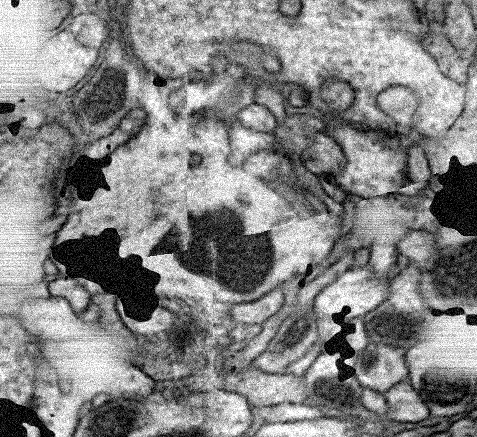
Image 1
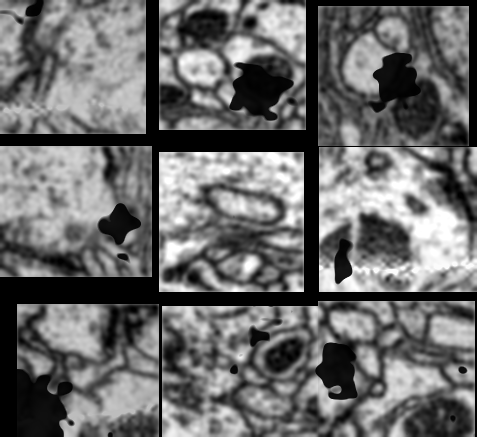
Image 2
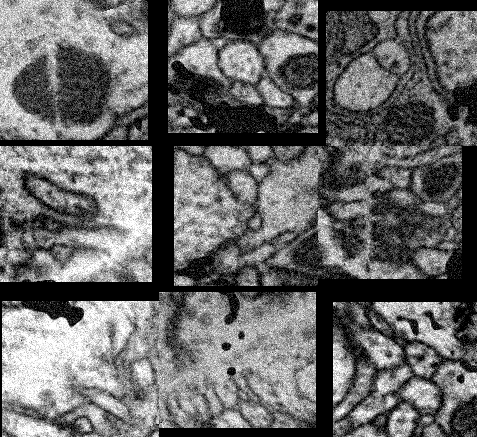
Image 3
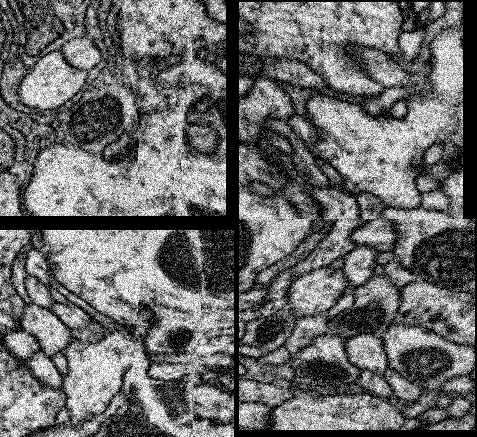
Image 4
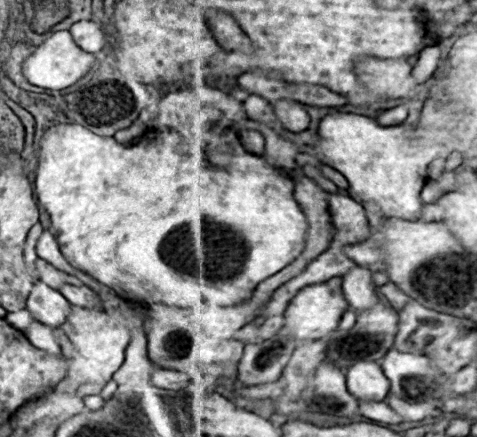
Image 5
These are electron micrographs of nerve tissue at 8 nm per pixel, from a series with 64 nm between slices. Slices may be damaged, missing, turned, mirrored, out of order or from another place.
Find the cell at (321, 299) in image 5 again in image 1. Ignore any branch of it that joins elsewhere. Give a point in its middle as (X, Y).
(356, 293)

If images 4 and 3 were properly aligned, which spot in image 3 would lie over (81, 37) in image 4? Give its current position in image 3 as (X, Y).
(390, 41)

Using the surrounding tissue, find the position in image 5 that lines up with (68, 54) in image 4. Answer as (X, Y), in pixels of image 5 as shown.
(77, 35)

